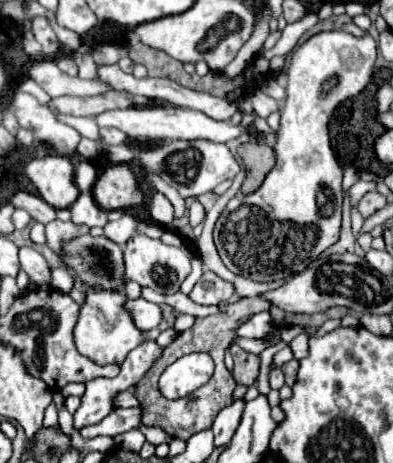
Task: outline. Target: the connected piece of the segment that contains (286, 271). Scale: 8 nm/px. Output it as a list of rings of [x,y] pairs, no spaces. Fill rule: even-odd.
[[[344,30],[318,32],[310,36],[302,46],[294,50],[288,66],[288,88],[286,102],[282,108],[282,120],[278,130],[278,140],[274,146],[276,166],[266,176],[264,184],[252,194],[236,194],[226,208],[222,210],[214,226],[214,244],[218,254],[228,270],[234,274],[246,276],[256,282],[284,280],[302,272],[312,264],[326,248],[330,248],[340,234],[340,216],[342,216],[342,168],[334,156],[328,134],[330,114],[346,98],[358,96],[372,80],[376,62],[374,38],[364,34],[362,38],[352,36]],[[336,78],[336,84],[330,90],[324,90],[324,84]]]

